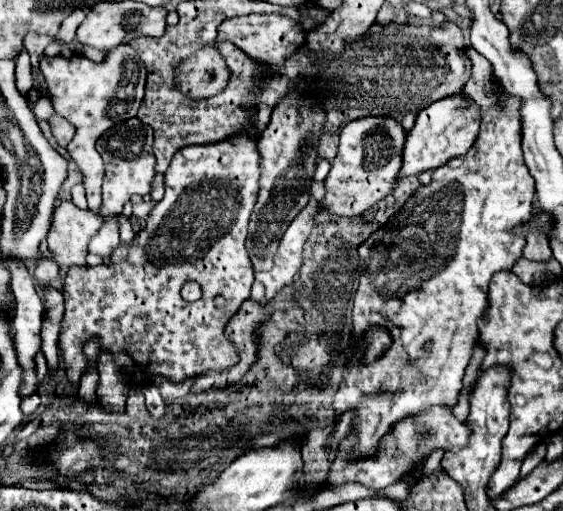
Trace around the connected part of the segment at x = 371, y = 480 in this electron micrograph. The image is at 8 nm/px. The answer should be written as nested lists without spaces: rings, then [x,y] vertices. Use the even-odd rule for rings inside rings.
[[[435,407],[435,409],[429,409],[427,413],[423,415],[417,415],[415,421],[407,419],[399,425],[395,425],[395,429],[385,435],[383,443],[381,443],[381,449],[379,449],[379,455],[375,455],[373,459],[359,459],[357,463],[349,463],[347,461],[347,455],[351,453],[351,445],[355,443],[355,439],[347,437],[341,441],[341,447],[337,451],[337,457],[335,461],[331,463],[331,471],[329,471],[329,477],[327,481],[331,485],[343,485],[343,483],[351,483],[351,481],[359,481],[367,487],[373,487],[373,489],[383,489],[395,481],[399,481],[413,465],[423,463],[427,459],[427,455],[433,451],[433,449],[447,449],[447,451],[457,451],[461,449],[465,443],[467,443],[467,437],[469,435],[469,429],[467,429],[467,423],[461,423],[453,417],[453,411],[447,411],[447,409],[441,409],[441,407]]]

